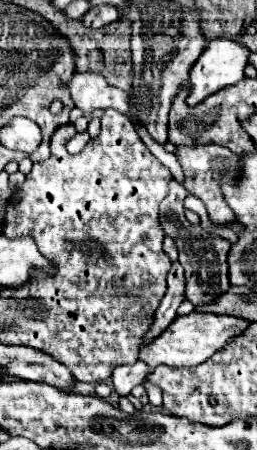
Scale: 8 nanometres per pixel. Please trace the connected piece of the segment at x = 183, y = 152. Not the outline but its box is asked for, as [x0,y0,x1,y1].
[175,145,239,223]

